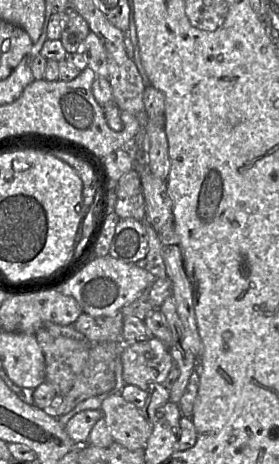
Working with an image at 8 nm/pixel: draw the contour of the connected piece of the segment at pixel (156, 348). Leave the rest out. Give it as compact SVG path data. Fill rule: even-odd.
M154 336L125 345L121 353L121 363L125 383L145 391L152 384L163 384L174 367L169 348Z

